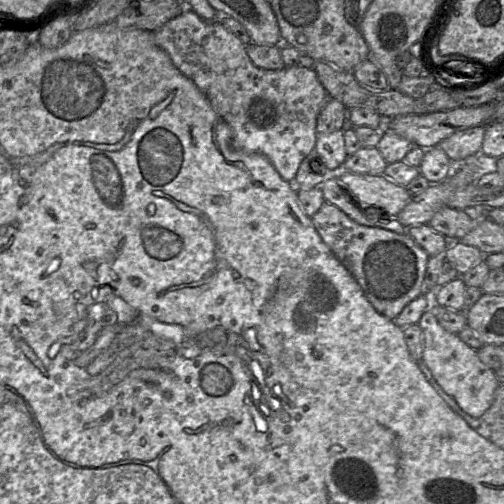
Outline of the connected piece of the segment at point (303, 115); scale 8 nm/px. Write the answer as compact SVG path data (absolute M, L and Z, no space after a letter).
M186 7L153 34L155 43L167 52L175 67L198 87L228 124L233 146L245 152L264 155L284 180L294 184L299 165L315 148L317 117L329 98L316 72L304 66L286 66L282 70L259 68L247 55L246 44L223 24L217 20L204 20Z

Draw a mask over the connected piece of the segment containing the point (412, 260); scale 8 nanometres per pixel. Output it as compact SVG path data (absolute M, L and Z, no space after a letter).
M326 201L311 217L321 239L351 273L374 309L394 320L404 307L424 294L424 276L429 255L406 233L368 227L349 218Z

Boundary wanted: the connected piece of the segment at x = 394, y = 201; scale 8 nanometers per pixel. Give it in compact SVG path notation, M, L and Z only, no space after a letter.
M345 169L335 174L349 193L352 203L370 207L370 211L374 212L372 215L381 211L386 216L396 218L412 198L406 187L384 175L358 174Z

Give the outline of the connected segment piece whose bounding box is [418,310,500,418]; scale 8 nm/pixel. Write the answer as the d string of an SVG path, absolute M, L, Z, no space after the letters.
M430 310L423 313L418 325L424 342L422 360L434 379L465 413L480 418L491 406L495 390L500 385L495 371L480 360L478 350L469 347L457 334L445 330Z

